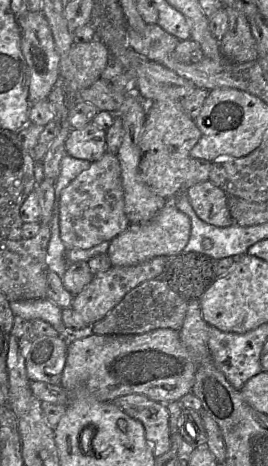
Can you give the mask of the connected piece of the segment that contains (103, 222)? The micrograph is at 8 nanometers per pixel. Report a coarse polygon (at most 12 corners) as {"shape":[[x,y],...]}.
{"shape":[[116,154],[61,192],[66,249],[111,241],[130,222]]}

